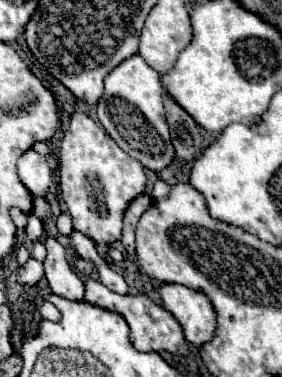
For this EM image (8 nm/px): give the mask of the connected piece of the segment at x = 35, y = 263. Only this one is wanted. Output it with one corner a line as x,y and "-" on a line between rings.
29,258
25,262
23,268
19,268
19,282
33,286
43,278
43,262
39,262
37,258

